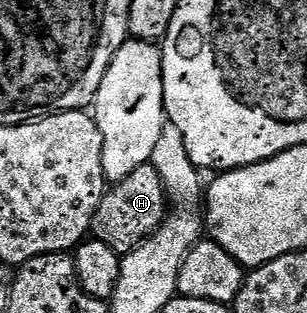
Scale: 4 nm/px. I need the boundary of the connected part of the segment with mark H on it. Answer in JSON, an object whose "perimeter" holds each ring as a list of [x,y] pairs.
{"perimeter":[[[152,165],[141,166],[132,172],[132,176],[124,176],[124,180],[113,183],[100,200],[100,208],[96,208],[96,216],[92,216],[90,234],[93,241],[108,244],[120,256],[130,254],[144,239],[157,232],[166,220],[168,199],[166,189]]]}

